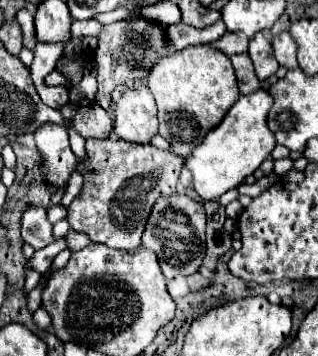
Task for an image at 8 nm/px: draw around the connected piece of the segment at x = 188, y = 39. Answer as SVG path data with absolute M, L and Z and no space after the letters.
M218 21L206 29L194 29L184 23L174 23L174 25L164 27L166 47L170 47L170 49L184 49L186 45L194 45L194 43L214 43L224 33L226 33L226 27L222 21Z

